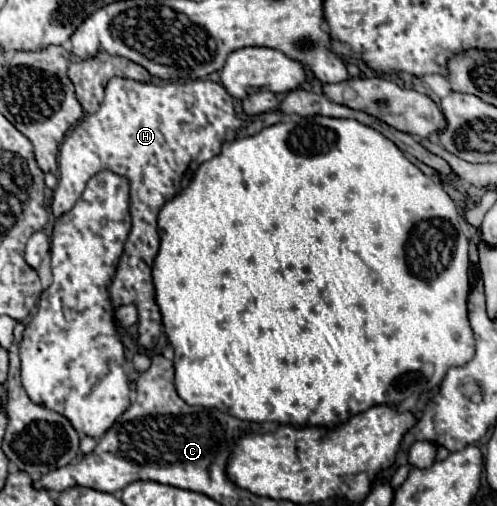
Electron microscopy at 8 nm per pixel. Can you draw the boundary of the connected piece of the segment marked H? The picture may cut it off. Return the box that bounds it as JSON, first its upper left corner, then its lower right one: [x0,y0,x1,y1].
[52,78,248,352]

